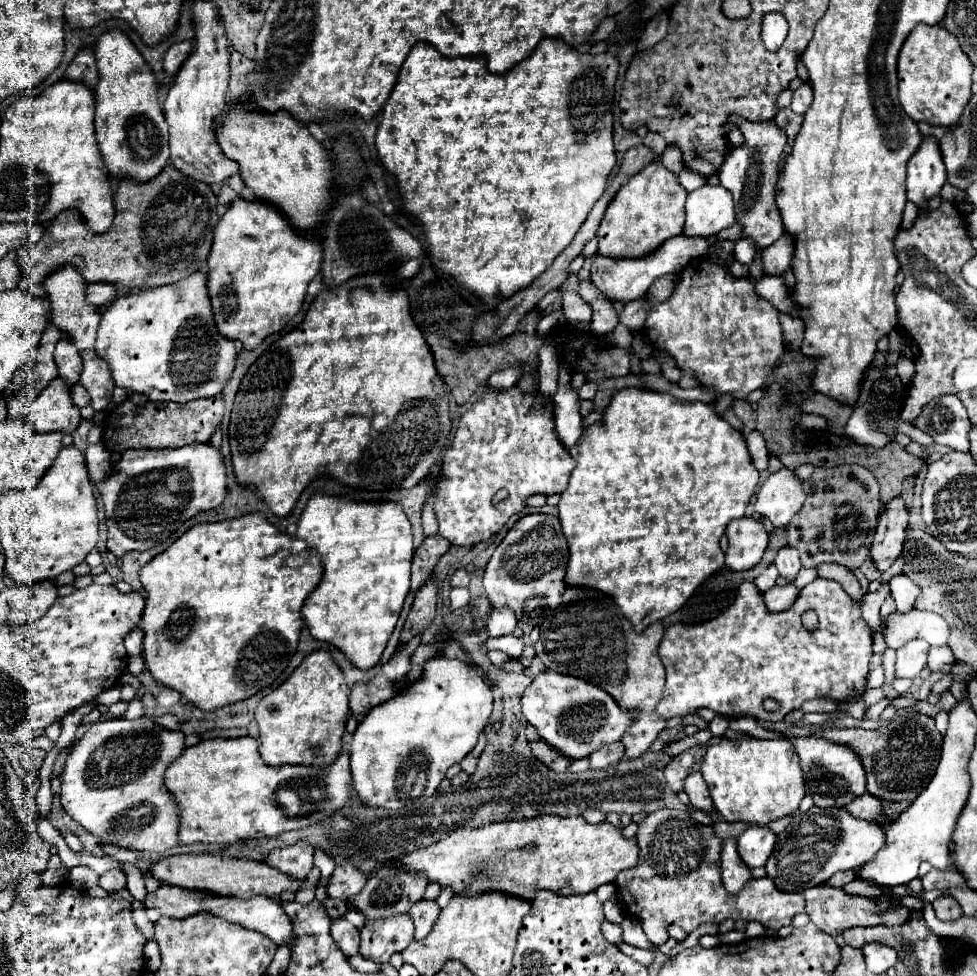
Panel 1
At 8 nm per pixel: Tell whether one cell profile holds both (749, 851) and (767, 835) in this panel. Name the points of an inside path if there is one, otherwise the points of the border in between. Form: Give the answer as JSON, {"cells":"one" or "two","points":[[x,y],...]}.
{"cells":"one","points":[[749,846],[765,846]]}

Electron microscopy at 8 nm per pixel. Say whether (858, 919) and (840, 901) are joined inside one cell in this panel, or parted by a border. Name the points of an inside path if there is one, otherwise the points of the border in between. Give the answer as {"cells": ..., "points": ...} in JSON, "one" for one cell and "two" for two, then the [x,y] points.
{"cells":"one","points":[[860,914]]}

